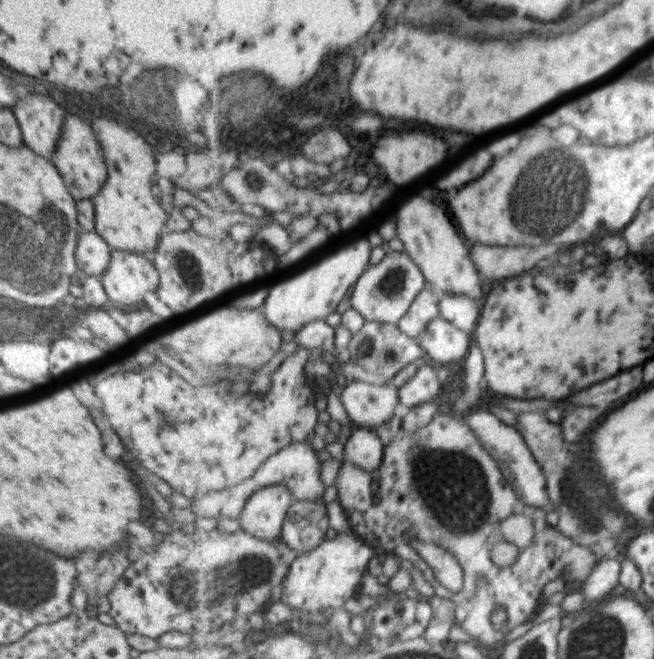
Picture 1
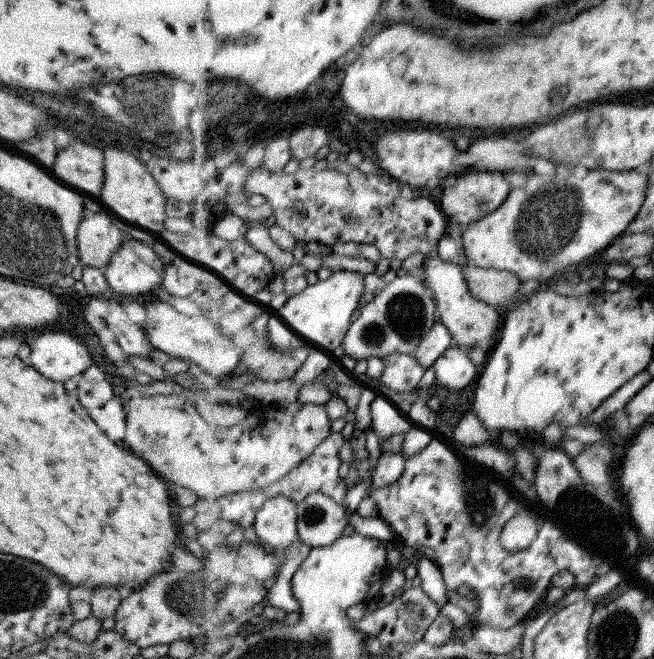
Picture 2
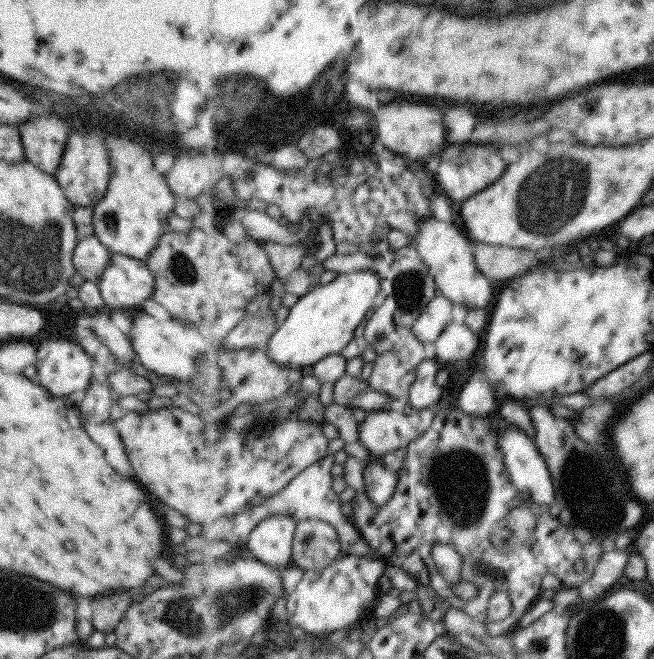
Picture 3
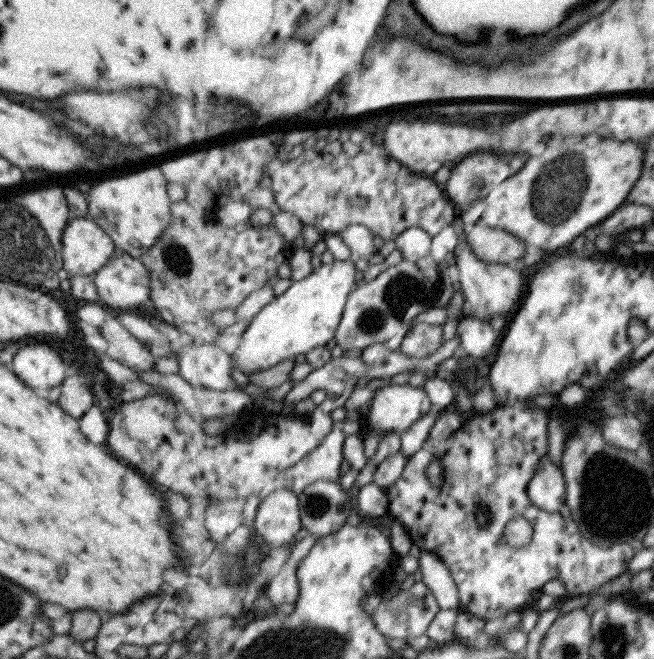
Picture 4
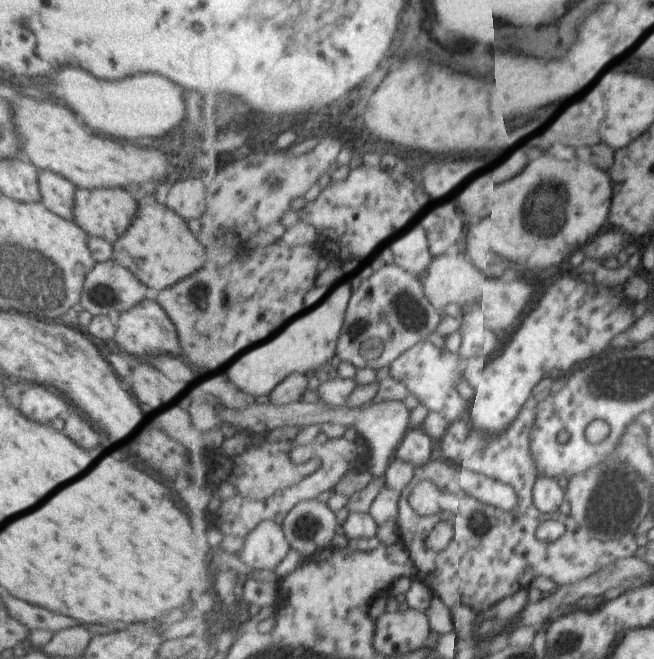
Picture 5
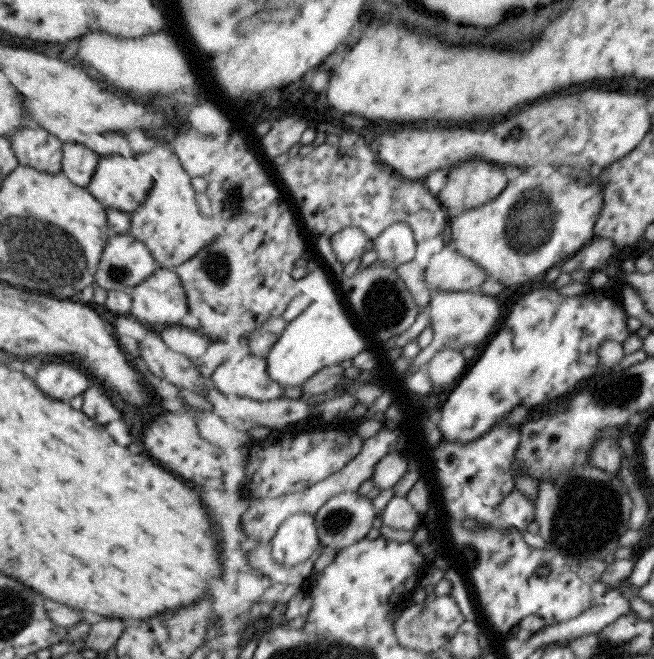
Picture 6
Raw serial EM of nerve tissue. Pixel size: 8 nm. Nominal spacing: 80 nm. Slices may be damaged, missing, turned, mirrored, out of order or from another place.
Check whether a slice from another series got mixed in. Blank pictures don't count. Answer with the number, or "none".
none

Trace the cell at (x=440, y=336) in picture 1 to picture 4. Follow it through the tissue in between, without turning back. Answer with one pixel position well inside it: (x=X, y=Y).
(x=478, y=337)

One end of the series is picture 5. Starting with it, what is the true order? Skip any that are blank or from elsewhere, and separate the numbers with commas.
5, 6, 4, 2, 3, 1

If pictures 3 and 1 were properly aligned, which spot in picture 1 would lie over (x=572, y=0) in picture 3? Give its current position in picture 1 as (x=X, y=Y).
(x=583, y=30)

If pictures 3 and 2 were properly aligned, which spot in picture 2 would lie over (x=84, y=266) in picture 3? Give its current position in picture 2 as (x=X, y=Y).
(x=88, y=243)

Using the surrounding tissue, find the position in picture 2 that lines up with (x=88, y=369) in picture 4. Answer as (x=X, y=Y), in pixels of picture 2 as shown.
(x=101, y=366)

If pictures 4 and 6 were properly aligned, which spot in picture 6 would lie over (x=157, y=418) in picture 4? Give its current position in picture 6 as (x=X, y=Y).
(x=188, y=424)

